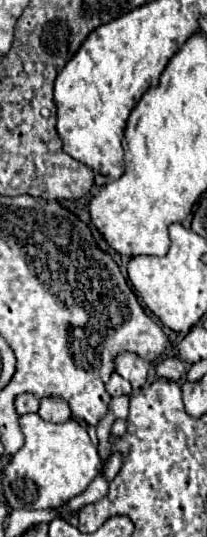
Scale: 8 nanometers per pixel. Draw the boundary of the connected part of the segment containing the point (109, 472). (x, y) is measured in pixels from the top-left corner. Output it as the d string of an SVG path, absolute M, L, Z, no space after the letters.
M113 454L113 456L107 458L105 464L103 464L103 478L105 478L107 482L111 482L111 480L117 476L119 468L121 468L121 454Z

